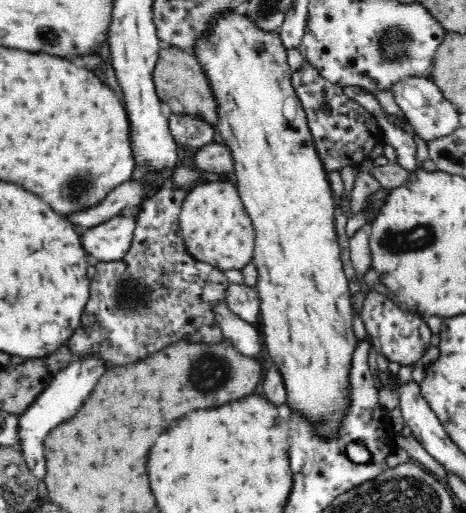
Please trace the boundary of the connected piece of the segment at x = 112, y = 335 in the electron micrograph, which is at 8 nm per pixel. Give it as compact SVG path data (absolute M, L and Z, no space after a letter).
M162 188L144 200L136 217L132 245L126 255L117 262L98 262L90 279L90 297L80 315L80 326L68 343L72 358L88 353L100 353L108 361L108 369L114 365L134 363L152 355L174 341L190 341L194 344L222 342L223 334L213 312L214 303L224 300L228 287L226 275L208 263L198 261L186 249L178 223L182 201L186 191L180 188Z

